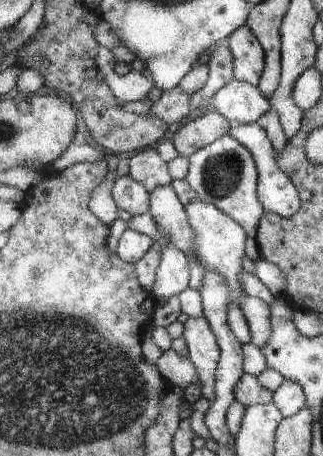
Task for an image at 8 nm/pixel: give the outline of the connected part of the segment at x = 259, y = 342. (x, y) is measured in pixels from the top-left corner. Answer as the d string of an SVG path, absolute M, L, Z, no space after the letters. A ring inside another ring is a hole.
M244 294L241 297L241 308L247 317L252 343L262 349L272 335L272 310L262 298Z

